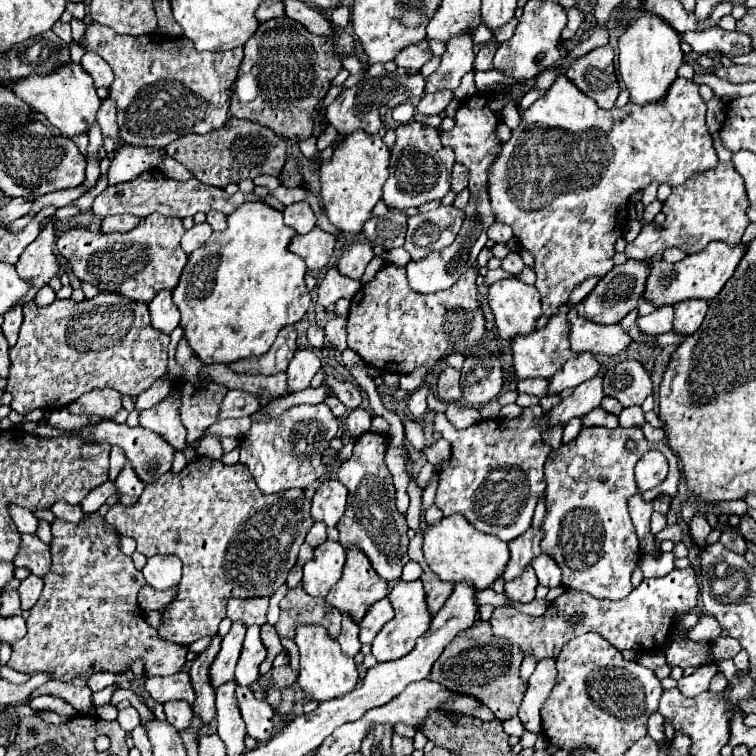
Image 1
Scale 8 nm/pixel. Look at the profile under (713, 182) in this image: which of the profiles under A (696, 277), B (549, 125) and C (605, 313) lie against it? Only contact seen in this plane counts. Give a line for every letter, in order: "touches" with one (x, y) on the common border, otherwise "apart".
A: touches (711, 242)
B: touches (695, 174)
C: touches (639, 260)

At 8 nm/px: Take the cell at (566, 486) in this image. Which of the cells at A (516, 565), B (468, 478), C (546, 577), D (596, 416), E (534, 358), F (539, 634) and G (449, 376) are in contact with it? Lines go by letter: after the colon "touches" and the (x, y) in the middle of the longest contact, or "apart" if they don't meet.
A: touches (540, 540)
B: touches (543, 473)
C: touches (556, 564)
D: touches (602, 426)
E: apart
F: touches (599, 598)
G: apart

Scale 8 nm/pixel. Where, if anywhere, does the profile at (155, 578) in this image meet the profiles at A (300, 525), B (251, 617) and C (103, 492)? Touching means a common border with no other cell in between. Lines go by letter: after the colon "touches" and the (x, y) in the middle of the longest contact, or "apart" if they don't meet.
A: touches (173, 555)
B: apart
C: apart

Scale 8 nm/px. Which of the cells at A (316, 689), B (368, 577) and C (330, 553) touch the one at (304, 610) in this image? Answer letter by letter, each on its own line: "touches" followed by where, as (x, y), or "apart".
A: touches (315, 624)
B: touches (332, 606)
C: touches (309, 594)

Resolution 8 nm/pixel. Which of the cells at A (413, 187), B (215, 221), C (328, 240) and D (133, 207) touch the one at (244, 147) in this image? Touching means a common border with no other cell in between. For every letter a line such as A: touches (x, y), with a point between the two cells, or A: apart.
A: apart
B: apart
C: apart
D: touches (207, 184)

